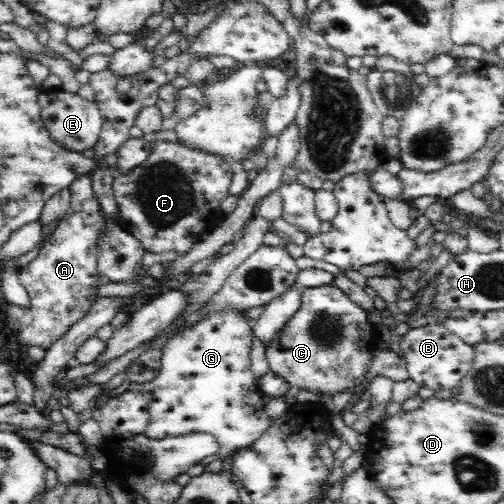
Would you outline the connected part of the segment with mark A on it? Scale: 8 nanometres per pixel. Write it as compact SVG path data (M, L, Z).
M87 175L79 176L70 186L72 191L70 208L59 220L54 232L48 240L39 248L39 252L30 263L24 268L17 268L18 280L26 289L30 304L26 308L8 303L8 308L4 310L6 315L6 326L12 331L12 337L23 347L36 346L48 351L56 342L59 342L82 318L88 315L94 300L99 297L100 264L98 256L102 252L102 238L106 228L110 228L108 221L102 215L102 205L96 198L95 192L91 187L91 182Z

